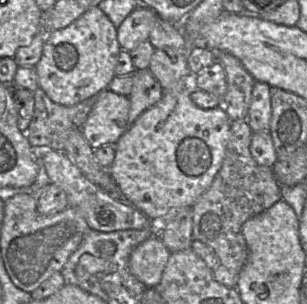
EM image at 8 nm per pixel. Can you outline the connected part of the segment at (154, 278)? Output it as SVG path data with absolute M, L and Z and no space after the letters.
M155 234L131 251L128 269L146 288L155 287L161 280L169 256L170 251Z

